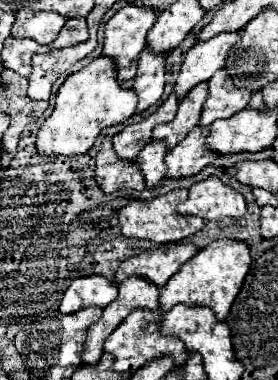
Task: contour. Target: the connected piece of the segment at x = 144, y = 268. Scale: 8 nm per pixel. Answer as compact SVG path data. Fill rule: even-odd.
M176 243L176 245L144 251L142 255L122 261L122 265L118 267L118 271L114 275L114 283L118 285L124 279L136 275L136 277L148 279L156 287L162 287L196 253L198 253L198 249L192 243L186 243L186 245Z

